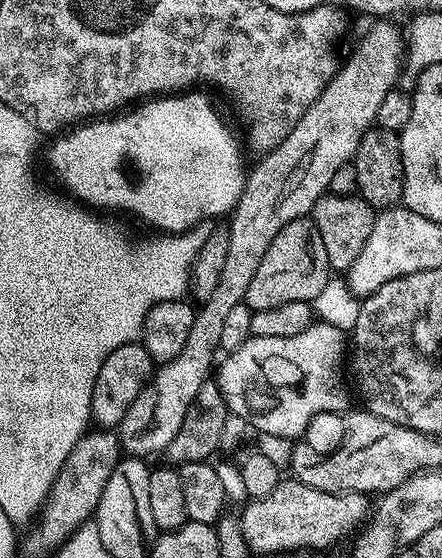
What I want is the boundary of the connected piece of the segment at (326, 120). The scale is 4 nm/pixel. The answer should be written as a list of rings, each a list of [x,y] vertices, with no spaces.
[[[377,21],[373,28],[366,33],[361,44],[350,55],[349,60],[342,62],[337,71],[331,77],[331,81],[319,93],[319,97],[299,117],[295,129],[287,133],[287,137],[278,147],[266,151],[260,156],[257,164],[252,164],[251,170],[245,176],[243,193],[239,201],[228,216],[227,230],[229,240],[227,241],[227,258],[223,264],[223,274],[207,297],[205,303],[196,308],[197,316],[191,325],[191,333],[187,337],[187,345],[183,345],[183,353],[175,357],[169,363],[162,363],[154,370],[152,379],[145,384],[145,387],[131,401],[131,409],[127,409],[127,417],[119,425],[119,438],[122,448],[129,453],[145,453],[141,451],[161,451],[168,448],[169,443],[179,433],[179,425],[183,425],[183,417],[187,417],[187,409],[195,401],[199,389],[210,382],[211,372],[215,367],[215,360],[221,351],[221,338],[223,337],[223,324],[235,305],[244,303],[245,294],[255,278],[255,269],[259,269],[259,261],[267,254],[271,241],[279,234],[283,225],[291,225],[291,221],[304,219],[312,212],[315,201],[323,197],[331,185],[331,176],[343,165],[351,162],[359,149],[359,141],[363,141],[363,133],[374,126],[379,113],[379,105],[383,97],[391,93],[398,86],[399,76],[403,70],[403,56],[406,44],[403,42],[403,31],[393,24],[393,21]]]

